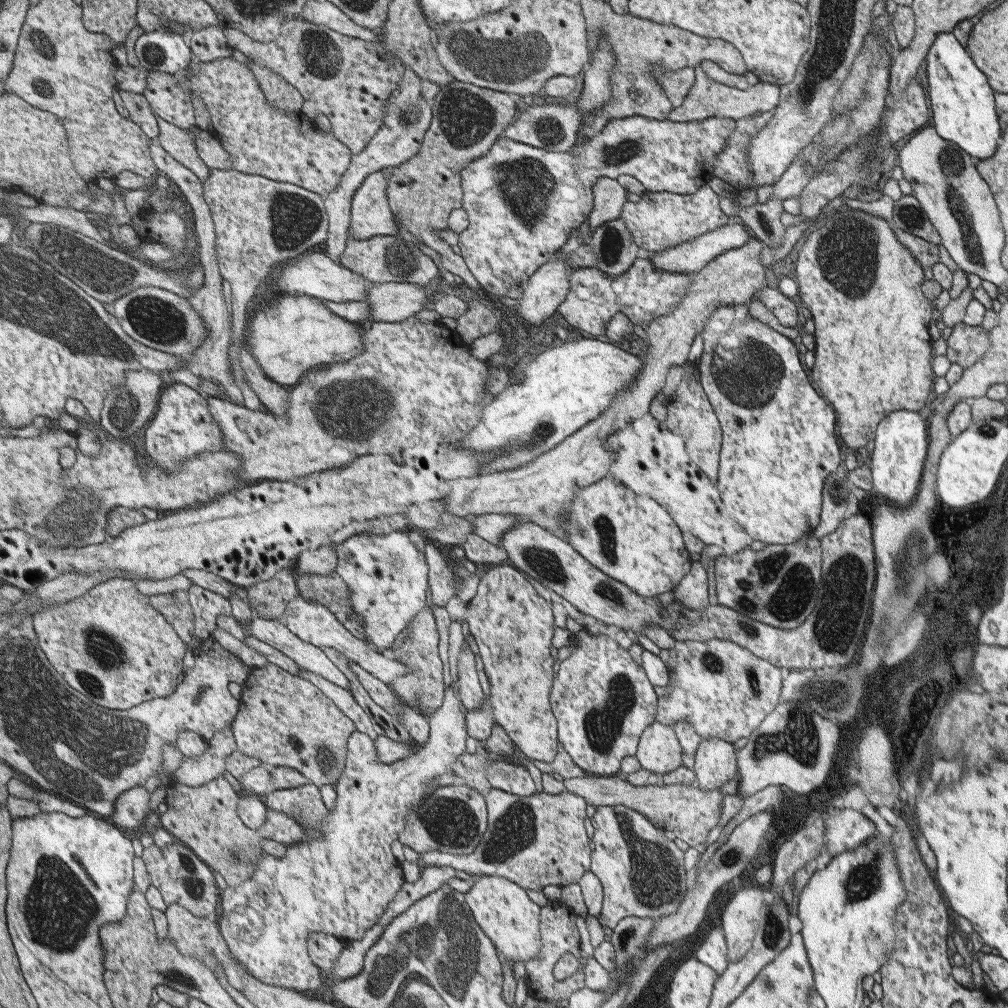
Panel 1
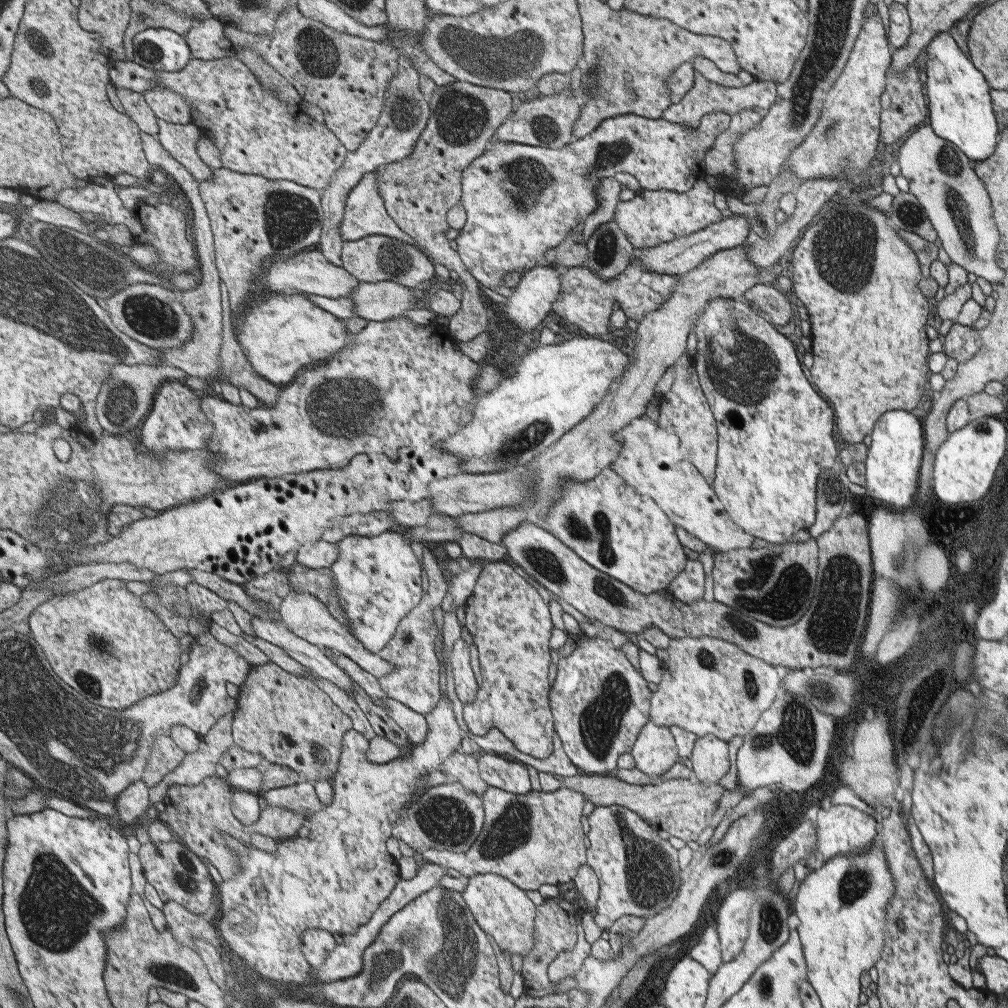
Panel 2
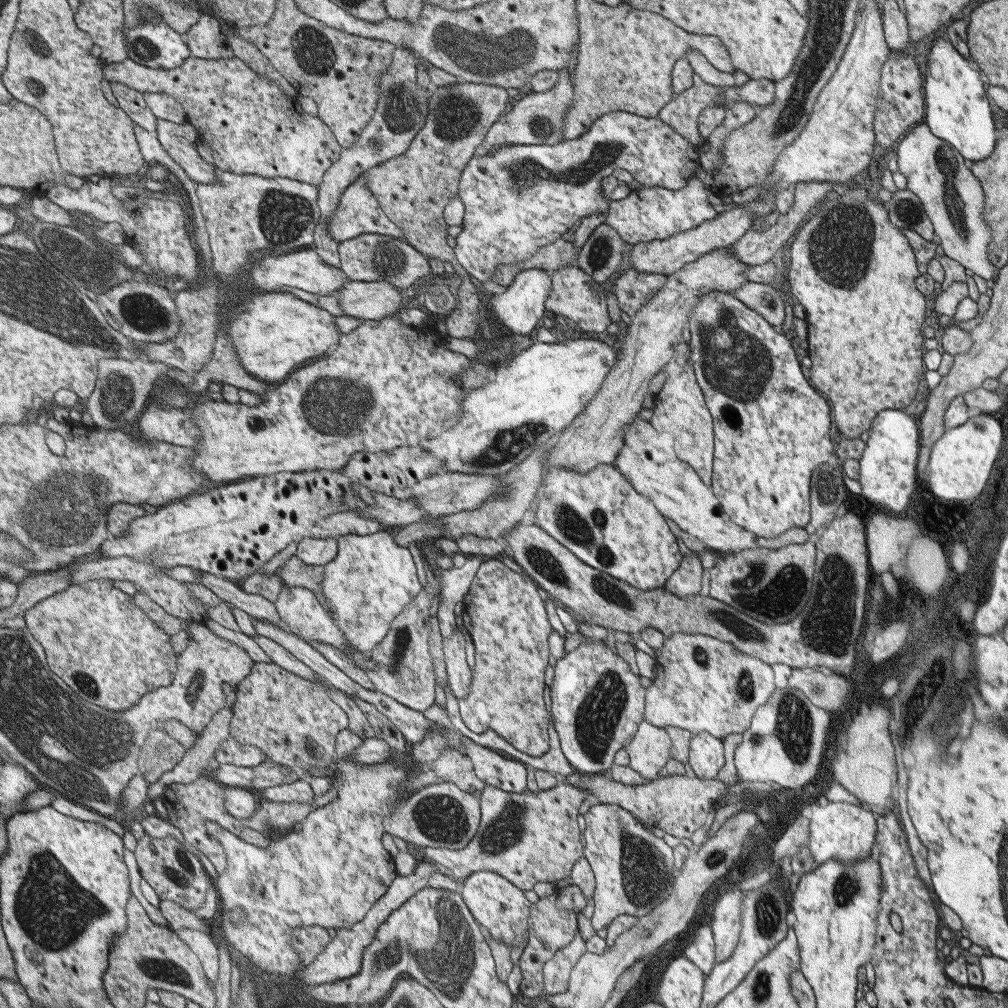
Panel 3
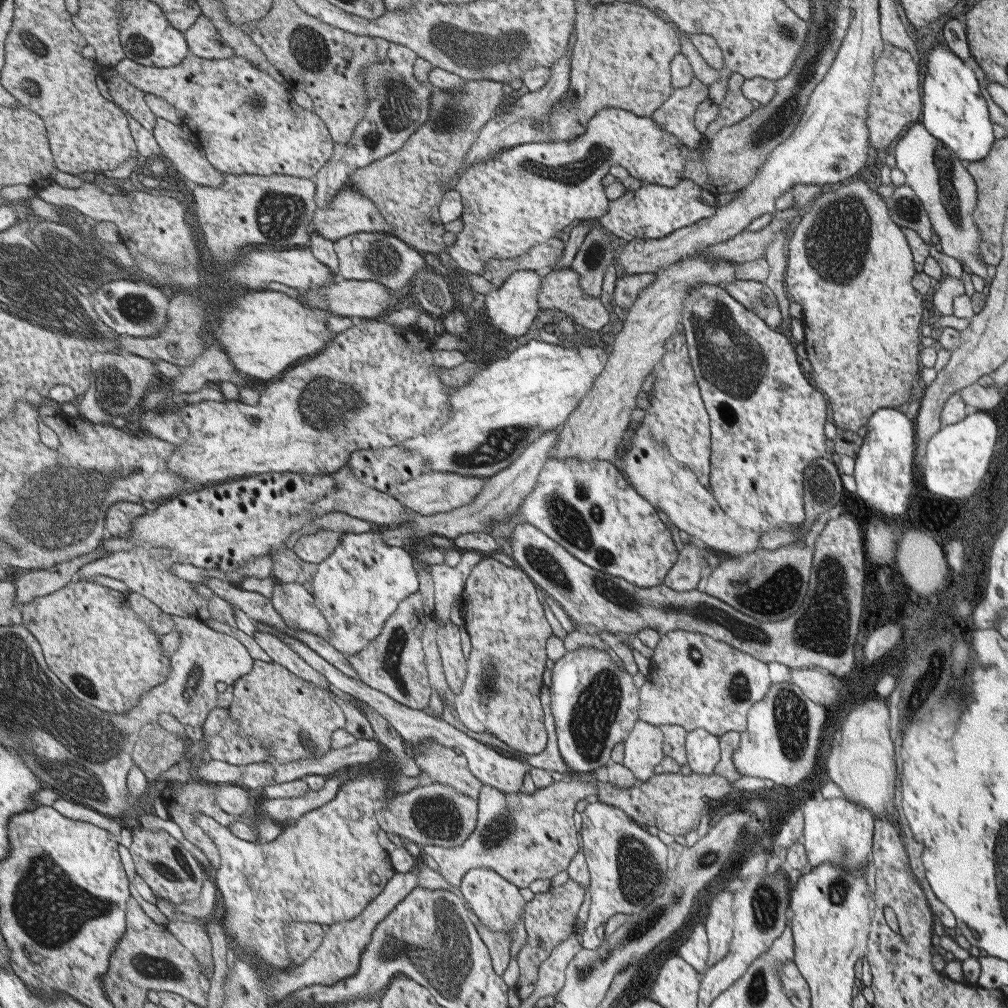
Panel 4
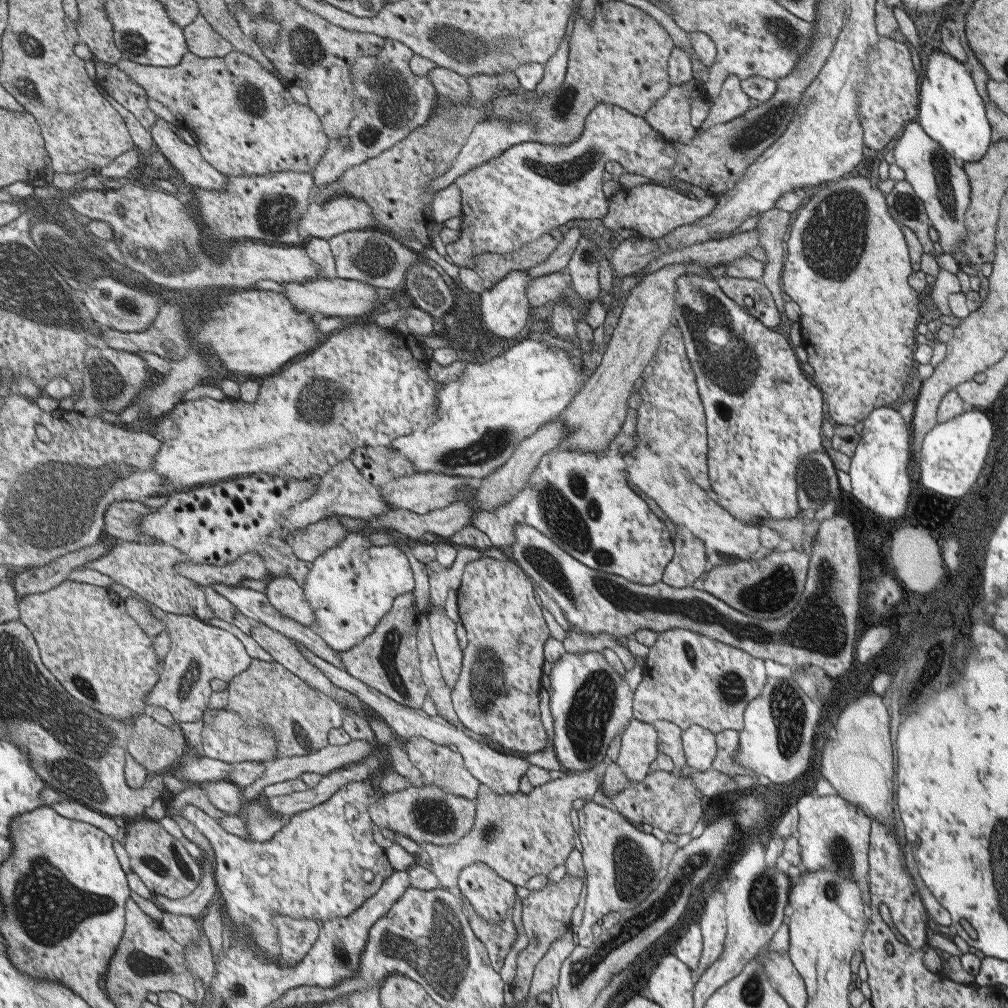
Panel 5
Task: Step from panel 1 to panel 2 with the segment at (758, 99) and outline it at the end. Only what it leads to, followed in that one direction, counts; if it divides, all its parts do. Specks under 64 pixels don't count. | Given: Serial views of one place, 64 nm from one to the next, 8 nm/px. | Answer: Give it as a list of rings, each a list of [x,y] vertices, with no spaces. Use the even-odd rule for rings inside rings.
[[[697,71],[695,72],[695,85],[690,89],[684,98],[678,102],[672,102],[670,107],[666,108],[663,119],[676,124],[684,124],[690,128],[697,128],[704,115],[711,111],[725,112],[730,116],[738,114],[738,111],[744,109],[754,109],[755,106],[768,110],[777,99],[777,83],[771,81],[757,81],[744,85],[740,88],[722,87],[721,85],[705,80]]]

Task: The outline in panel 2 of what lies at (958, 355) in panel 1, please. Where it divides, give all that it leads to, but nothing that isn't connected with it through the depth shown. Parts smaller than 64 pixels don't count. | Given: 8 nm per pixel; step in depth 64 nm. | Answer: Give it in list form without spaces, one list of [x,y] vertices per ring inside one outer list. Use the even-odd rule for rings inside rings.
[[[954,323],[948,333],[941,337],[944,354],[958,362],[972,359],[976,351],[980,351],[980,347],[982,347],[978,330],[958,323]]]

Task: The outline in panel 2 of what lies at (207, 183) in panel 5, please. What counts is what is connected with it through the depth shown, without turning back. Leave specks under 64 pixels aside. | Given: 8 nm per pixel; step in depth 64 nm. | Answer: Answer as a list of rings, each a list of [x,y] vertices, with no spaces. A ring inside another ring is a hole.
[[[158,117],[160,139],[163,146],[176,157],[200,181],[214,178],[215,169],[199,154],[199,143],[204,136],[203,129],[196,124],[173,123]]]

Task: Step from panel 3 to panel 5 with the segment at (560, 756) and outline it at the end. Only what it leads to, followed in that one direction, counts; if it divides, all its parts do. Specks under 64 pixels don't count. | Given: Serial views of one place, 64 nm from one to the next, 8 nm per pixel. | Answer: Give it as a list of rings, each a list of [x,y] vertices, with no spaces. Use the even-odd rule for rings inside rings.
[[[542,687],[542,704],[539,704],[540,718],[546,730],[546,735],[548,735],[548,744],[541,751],[524,754],[524,759],[532,766],[548,771],[564,771],[558,763],[558,758],[556,758],[556,750],[554,748],[554,721],[549,701],[549,691]]]

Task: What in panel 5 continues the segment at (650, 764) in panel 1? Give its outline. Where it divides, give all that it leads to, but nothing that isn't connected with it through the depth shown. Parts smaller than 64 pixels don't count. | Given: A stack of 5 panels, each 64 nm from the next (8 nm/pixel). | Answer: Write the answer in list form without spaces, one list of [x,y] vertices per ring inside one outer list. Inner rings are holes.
[[[632,718],[627,724],[616,764],[632,783],[643,781],[651,772],[650,763],[658,757],[658,732],[651,723]]]

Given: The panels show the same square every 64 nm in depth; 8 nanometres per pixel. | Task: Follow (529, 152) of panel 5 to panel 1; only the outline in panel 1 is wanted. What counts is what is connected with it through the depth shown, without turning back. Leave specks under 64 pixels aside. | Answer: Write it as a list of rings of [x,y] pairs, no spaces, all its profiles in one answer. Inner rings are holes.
[[[628,116],[621,119],[611,119],[604,130],[595,134],[580,144],[577,142],[574,147],[566,150],[565,152],[551,152],[549,149],[535,148],[532,145],[523,144],[520,141],[509,140],[508,138],[501,137],[496,141],[490,151],[481,158],[473,160],[466,166],[462,172],[462,188],[464,188],[464,202],[462,203],[463,209],[468,215],[468,227],[464,229],[464,232],[459,234],[458,244],[460,247],[460,254],[464,258],[470,272],[474,275],[474,278],[480,283],[480,289],[482,293],[494,294],[495,296],[507,296],[506,293],[512,288],[520,288],[523,284],[528,283],[528,277],[534,274],[544,262],[548,262],[548,258],[564,244],[566,236],[570,234],[570,231],[566,228],[579,228],[579,225],[587,219],[590,212],[594,208],[593,201],[593,187],[597,184],[597,179],[611,178],[615,179],[620,175],[630,175],[636,180],[639,180],[646,188],[646,191],[650,192],[673,192],[681,195],[689,195],[698,191],[698,188],[702,187],[702,184],[706,183],[714,172],[714,159],[725,148],[726,140],[729,138],[730,133],[736,129],[736,122],[732,118],[726,116],[714,117],[710,116],[707,119],[701,121],[692,121],[682,123],[678,121],[670,121],[667,118],[664,120],[654,120],[645,116]]]

